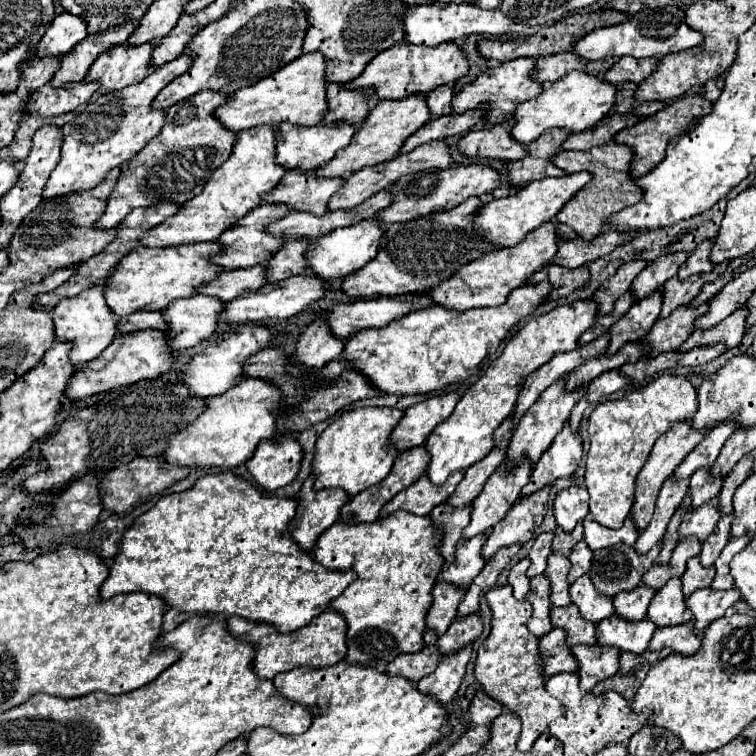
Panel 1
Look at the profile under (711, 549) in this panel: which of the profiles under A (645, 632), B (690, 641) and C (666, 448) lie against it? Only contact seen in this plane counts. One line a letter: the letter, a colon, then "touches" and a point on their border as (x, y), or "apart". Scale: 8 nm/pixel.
A: apart
B: apart
C: apart

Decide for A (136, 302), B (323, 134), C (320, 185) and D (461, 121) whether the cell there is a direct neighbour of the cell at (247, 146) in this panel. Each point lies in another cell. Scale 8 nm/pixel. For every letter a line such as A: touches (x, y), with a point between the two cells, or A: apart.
A: touches (175, 244)
B: touches (275, 149)
C: touches (274, 187)
D: apart

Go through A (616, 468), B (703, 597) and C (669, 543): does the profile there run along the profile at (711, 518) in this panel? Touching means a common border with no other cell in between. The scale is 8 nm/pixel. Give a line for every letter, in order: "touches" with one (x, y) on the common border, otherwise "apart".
A: apart
B: apart
C: touches (681, 522)

